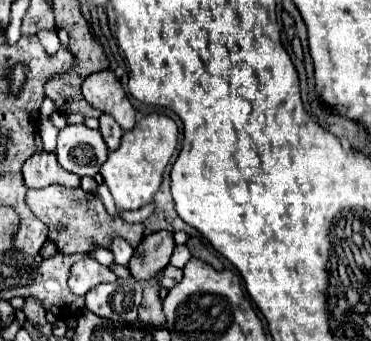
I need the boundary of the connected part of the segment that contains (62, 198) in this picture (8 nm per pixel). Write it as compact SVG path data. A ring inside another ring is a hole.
M51 184L41 190L27 190L25 200L31 212L47 224L49 240L57 246L59 254L89 254L95 250L97 244L109 248L115 236L125 238L133 248L137 248L141 238L145 236L143 224L129 224L123 218L111 218L99 196L81 188L65 188L61 184Z

